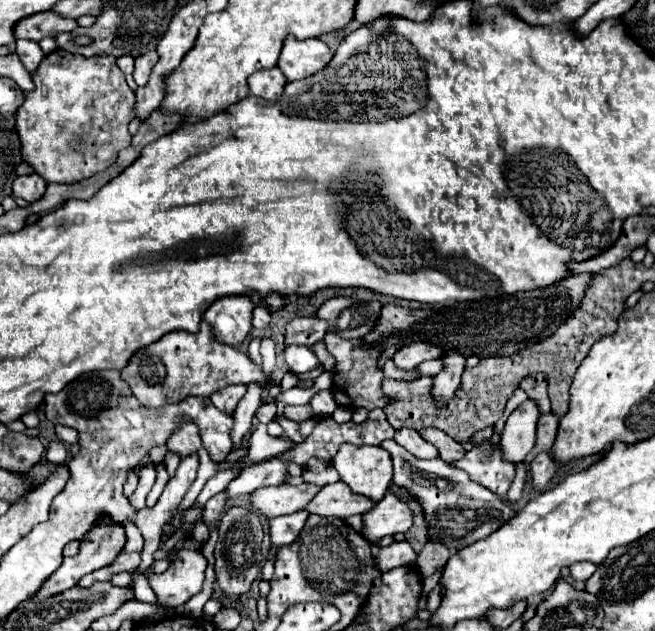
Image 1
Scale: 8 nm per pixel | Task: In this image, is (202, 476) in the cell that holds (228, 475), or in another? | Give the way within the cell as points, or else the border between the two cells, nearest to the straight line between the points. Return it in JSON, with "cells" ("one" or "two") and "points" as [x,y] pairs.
{"cells":"two","points":[[193,507],[193,504],[195,503],[199,494],[203,490],[205,484],[220,471]]}

